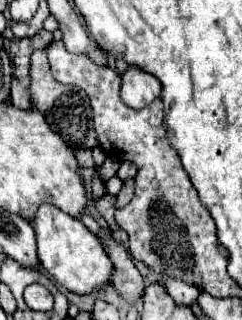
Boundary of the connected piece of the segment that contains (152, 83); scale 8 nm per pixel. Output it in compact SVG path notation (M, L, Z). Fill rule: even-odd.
M130 67L122 75L122 101L126 107L140 111L158 99L162 99L162 85L156 77L136 67Z

